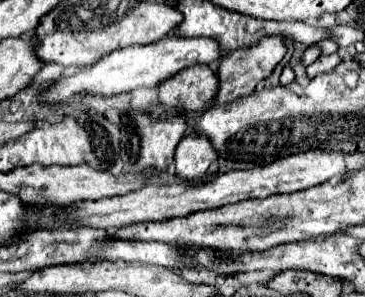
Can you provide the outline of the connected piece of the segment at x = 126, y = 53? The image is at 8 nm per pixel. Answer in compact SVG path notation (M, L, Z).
M163 37L155 43L149 45L131 45L125 49L117 49L115 53L109 53L101 61L93 63L87 71L71 75L71 77L61 77L49 91L41 93L41 99L45 103L61 103L69 101L71 97L79 93L91 93L91 95L117 95L117 93L127 93L139 87L157 87L163 79L175 75L177 71L191 67L195 63L213 63L221 59L221 47L215 39L209 37Z

